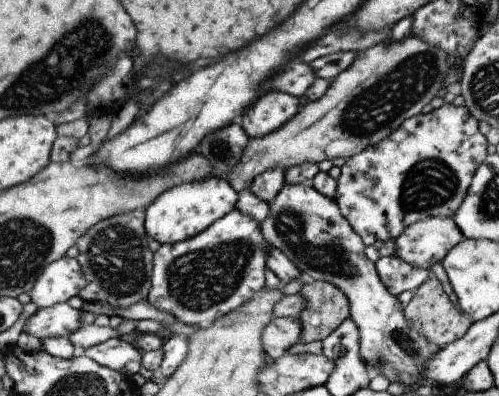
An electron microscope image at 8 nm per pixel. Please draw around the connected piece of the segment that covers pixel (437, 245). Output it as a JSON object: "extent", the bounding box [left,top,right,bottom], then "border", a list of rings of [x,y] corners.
{"extent":[394,217,464,269],"border":[[[429,217],[407,225],[394,238],[394,254],[409,266],[430,269],[464,236],[452,217]]]}

